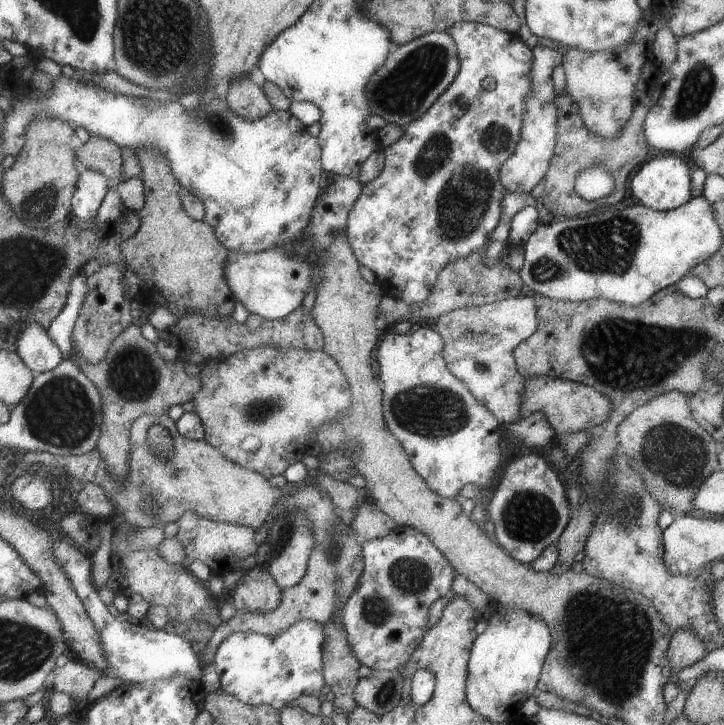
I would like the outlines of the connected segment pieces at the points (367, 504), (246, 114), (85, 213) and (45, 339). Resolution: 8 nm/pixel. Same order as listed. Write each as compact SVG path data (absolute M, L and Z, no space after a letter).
M366 500L357 508L350 528L355 532L359 540L374 540L386 536L387 532L396 528L396 525L394 520L381 512L371 500Z
M249 73L239 78L231 78L227 85L227 96L224 100L243 120L257 120L272 112L273 109L267 101L263 87L257 86L249 78Z
M83 169L79 172L74 195L71 196L70 215L81 222L93 219L108 192L109 184L106 177L95 170Z
M37 322L27 324L15 342L15 353L22 358L23 364L34 375L49 372L62 362L59 348Z

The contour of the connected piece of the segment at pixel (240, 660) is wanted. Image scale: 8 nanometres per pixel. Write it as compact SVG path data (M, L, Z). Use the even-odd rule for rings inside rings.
M297 620L279 634L259 634L253 632L235 632L217 646L211 661L212 672L219 678L218 692L231 694L243 704L270 705L281 709L284 705L301 695L317 697L324 685L322 664L325 662L326 629L311 620Z

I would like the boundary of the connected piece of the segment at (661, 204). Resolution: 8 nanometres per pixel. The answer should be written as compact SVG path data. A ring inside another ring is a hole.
M667 153L664 156L650 156L634 173L629 182L629 190L642 206L653 211L669 211L689 201L689 168L687 164Z

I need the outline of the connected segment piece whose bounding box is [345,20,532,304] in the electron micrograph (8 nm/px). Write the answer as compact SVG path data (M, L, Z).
M461 20L455 22L453 26L449 26L445 33L453 38L456 45L456 56L459 62L457 76L419 118L415 118L409 125L405 126L404 134L397 142L389 147L381 148L386 157L382 172L374 180L362 185L361 195L355 200L354 207L351 208L346 221L347 240L350 241L351 249L358 260L358 264L375 274L376 283L383 284L386 295L402 299L405 303L419 304L419 302L426 300L443 266L451 263L451 260L465 258L467 254L481 248L483 242L487 239L487 235L490 235L493 228L497 226L497 220L499 220L499 214L501 214L499 206L501 206L501 198L505 194L503 185L499 184L499 168L513 154L513 148L519 142L519 128L521 128L521 116L523 116L521 112L523 96L527 94L527 90L531 86L531 49L523 43L516 33Z

